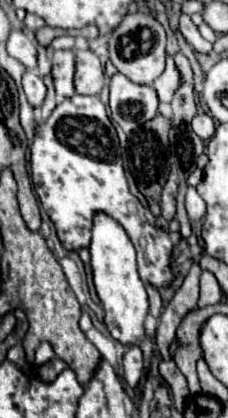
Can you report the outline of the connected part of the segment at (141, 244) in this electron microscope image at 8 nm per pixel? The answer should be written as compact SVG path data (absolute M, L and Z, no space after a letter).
M74 94L72 98L64 98L52 110L48 120L36 124L36 128L34 128L34 142L30 148L30 154L32 154L30 156L30 168L32 168L34 190L36 190L42 206L44 206L44 210L48 212L50 220L54 222L56 234L58 234L58 238L66 250L78 252L80 248L88 248L90 246L90 232L92 232L92 218L96 214L108 214L126 230L130 242L134 244L136 256L138 256L140 278L158 290L168 288L174 280L174 274L170 268L172 250L174 250L174 246L178 246L180 234L178 232L164 232L162 228L148 224L148 220L144 216L144 206L128 188L128 180L124 174L122 160L118 156L118 148L120 146L118 146L116 130L114 130L110 118L106 114L106 108L98 96Z

